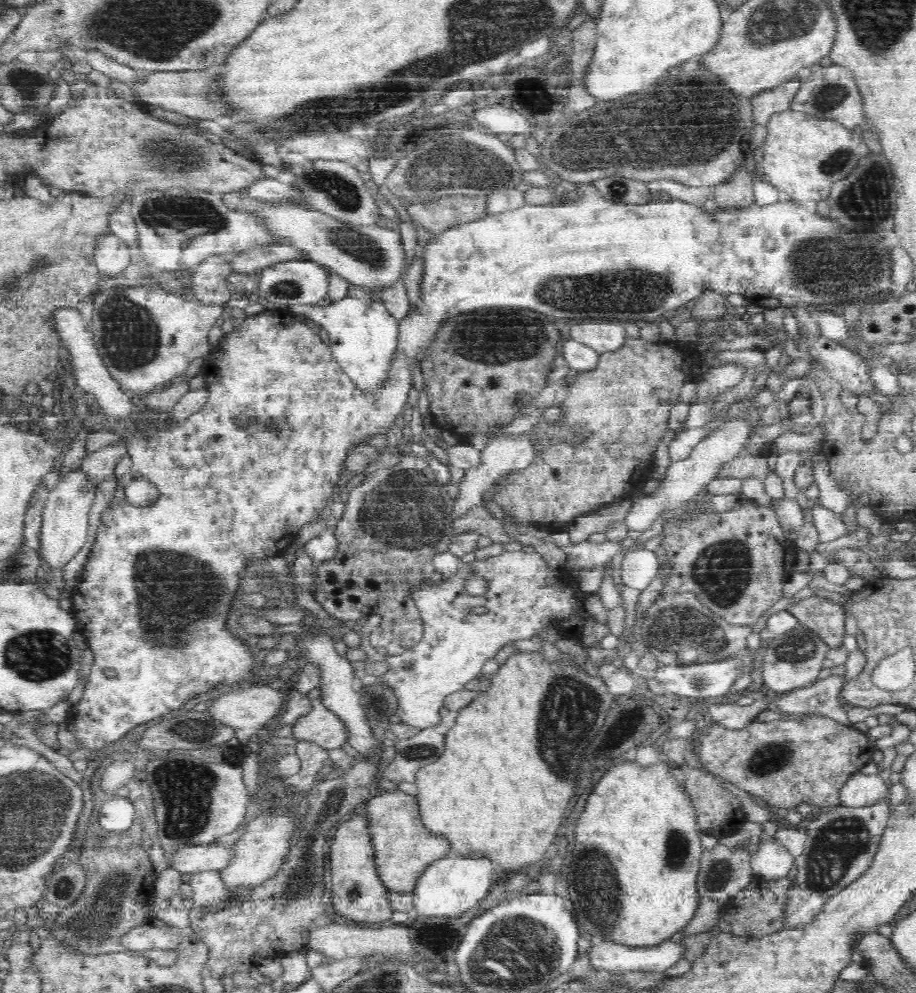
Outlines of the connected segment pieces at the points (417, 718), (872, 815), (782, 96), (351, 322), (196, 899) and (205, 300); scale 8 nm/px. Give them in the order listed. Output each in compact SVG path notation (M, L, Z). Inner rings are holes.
M506 552L499 555L493 555L490 558L481 559L472 564L462 565L456 580L442 579L440 584L437 579L428 581L416 593L416 606L420 620L423 622L423 637L416 646L405 650L401 655L383 656L375 651L371 645L370 635L372 631L382 624L382 616L370 615L361 629L360 645L357 646L366 653L366 659L362 661L352 661L351 665L361 686L374 686L374 684L385 684L394 693L397 701L397 709L393 714L393 720L408 727L418 729L427 729L440 722L440 708L442 708L445 698L453 692L464 689L464 685L472 678L476 678L482 672L482 666L486 664L488 658L494 658L496 652L512 640L526 640L532 638L538 630L544 628L554 628L559 635L564 638L570 638L581 642L582 632L584 630L584 618L580 618L580 602L572 604L572 586L570 586L570 577L574 574L568 573L566 569L560 568L558 574L556 571L550 572L550 568L544 564L540 553L522 554L522 552ZM472 574L477 574L486 579L488 588L484 594L472 595L464 589L464 580ZM475 606L484 606L484 614L473 614L470 608ZM366 660L368 662L382 662L389 664L389 671L380 677L368 674L366 671Z
M886 799L865 807L828 807L808 824L805 850L793 862L798 874L794 881L795 888L790 893L790 902L786 904L786 928L812 922L813 916L826 901L865 874L876 857L889 822L891 810Z
M796 77L747 100L751 107L752 122L766 127L772 114L788 110L801 84L802 82Z
M342 298L324 307L315 304L294 305L296 314L315 320L330 336L329 347L332 348L333 358L340 369L348 375L352 383L360 389L374 392L386 380L386 370L397 350L399 323L386 310L383 303L375 298L357 300L356 298Z
M219 871L196 872L191 877L190 888L192 889L192 902L199 909L206 906L216 909L223 907L224 904L234 897L235 892L230 891Z
M212 254L194 268L191 290L193 297L201 304L216 307L229 300L232 286L226 278L235 270L229 265L227 258L231 259L234 255Z

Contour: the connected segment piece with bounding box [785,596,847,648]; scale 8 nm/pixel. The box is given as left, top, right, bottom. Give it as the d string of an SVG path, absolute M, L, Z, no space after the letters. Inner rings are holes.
M811 596L789 604L785 610L799 620L799 625L818 634L830 648L842 645L846 635L844 618L847 614L841 606L832 606Z

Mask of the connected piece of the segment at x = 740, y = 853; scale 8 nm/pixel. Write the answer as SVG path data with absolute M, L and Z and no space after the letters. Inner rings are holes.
M718 843L712 850L706 850L702 854L697 878L699 898L700 900L711 898L721 902L724 906L732 897L736 896L736 893L749 886L755 876L751 865L751 856L745 845L730 849Z

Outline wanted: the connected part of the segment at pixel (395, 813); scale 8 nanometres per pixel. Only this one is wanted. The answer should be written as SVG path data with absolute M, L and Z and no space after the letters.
M400 790L386 791L370 797L361 811L366 818L366 825L369 826L378 878L390 892L411 895L424 868L452 852L445 838L430 834L422 825L416 796Z

